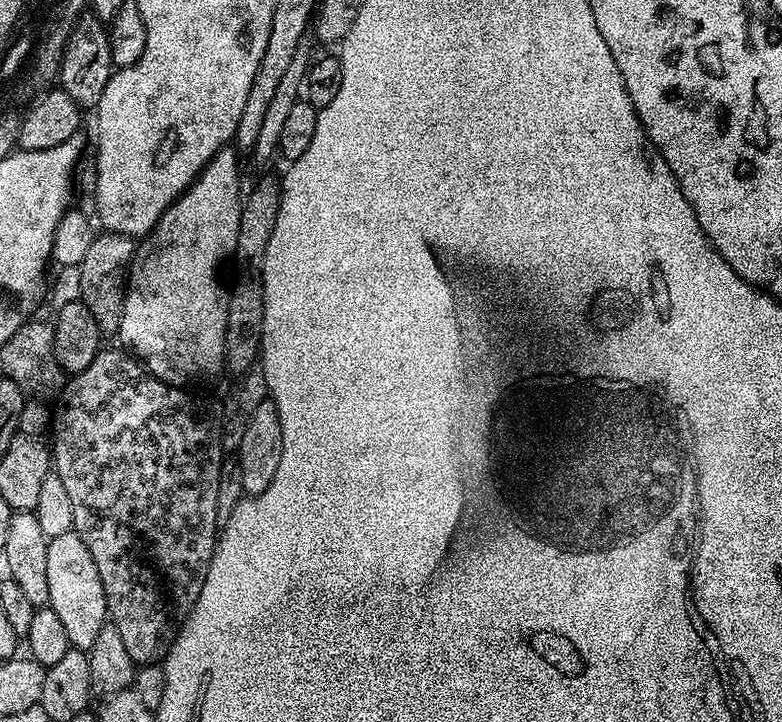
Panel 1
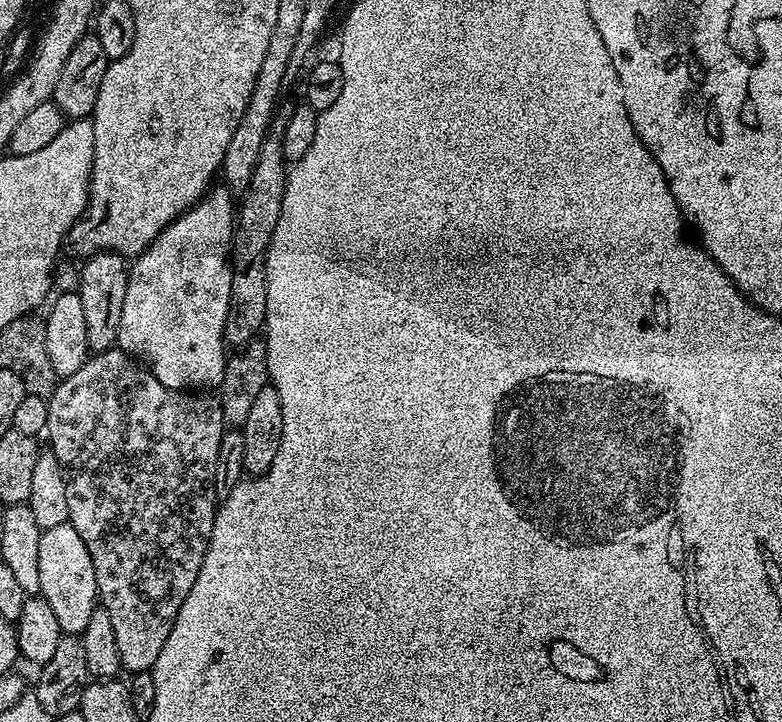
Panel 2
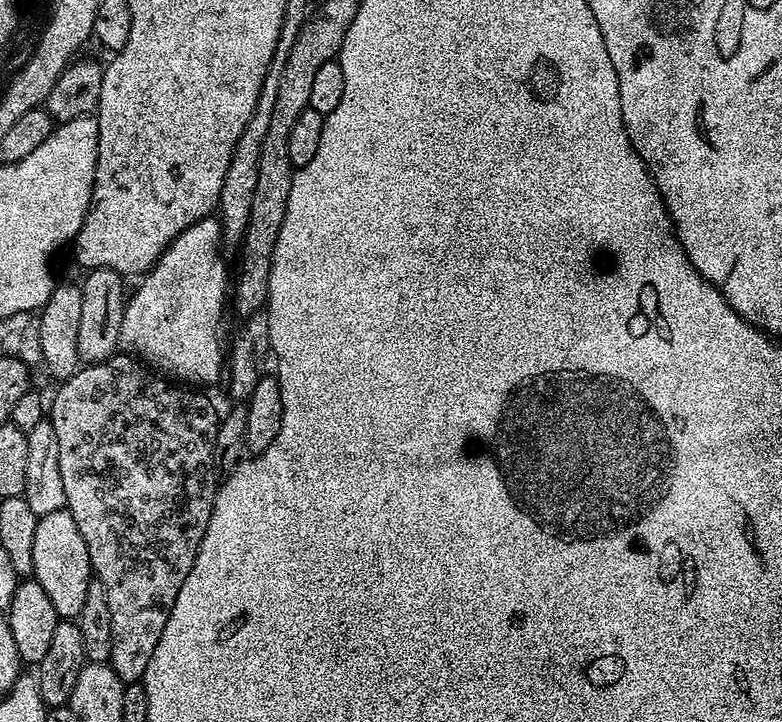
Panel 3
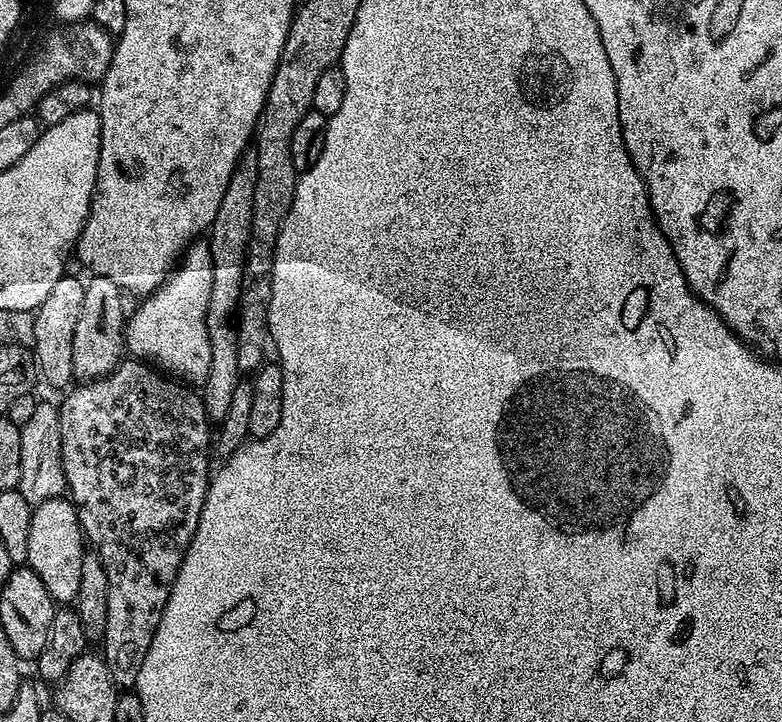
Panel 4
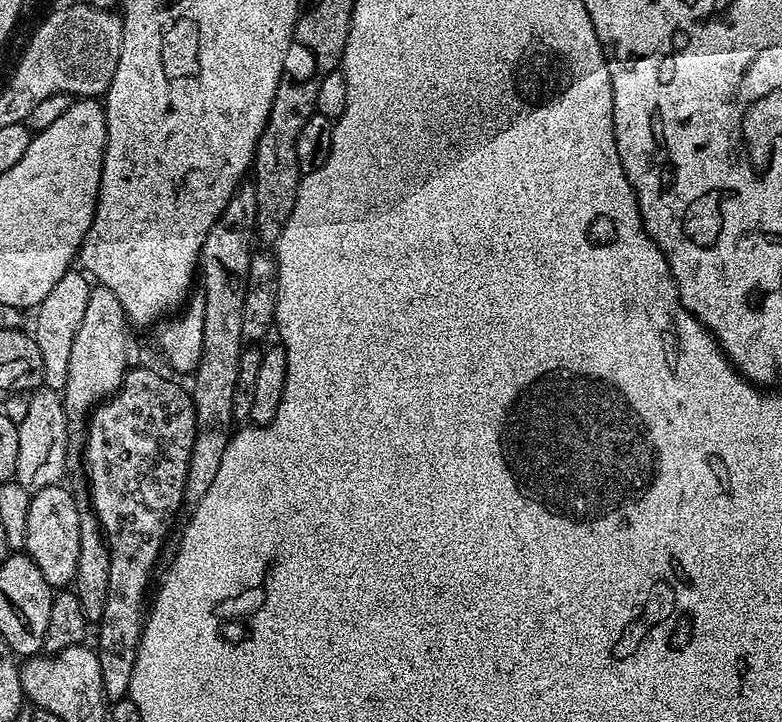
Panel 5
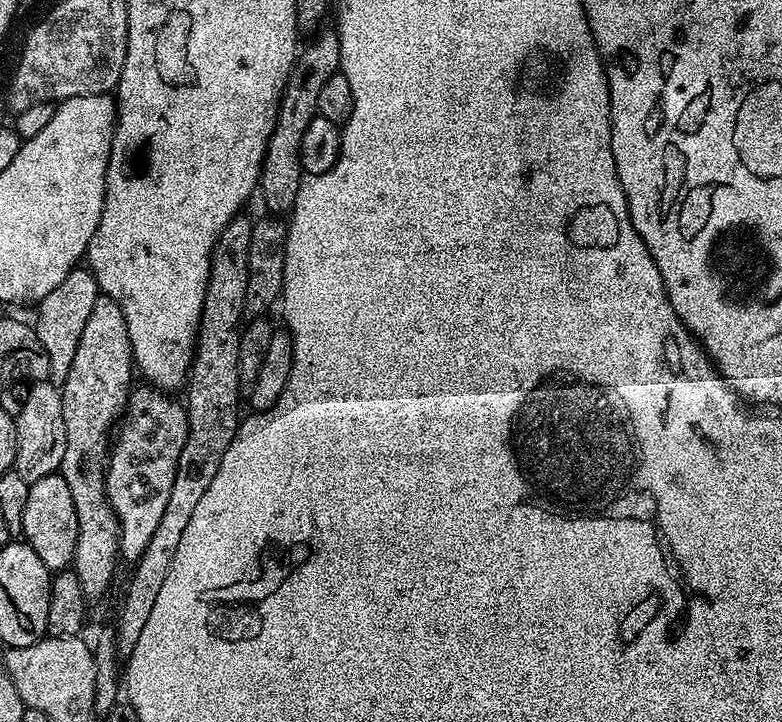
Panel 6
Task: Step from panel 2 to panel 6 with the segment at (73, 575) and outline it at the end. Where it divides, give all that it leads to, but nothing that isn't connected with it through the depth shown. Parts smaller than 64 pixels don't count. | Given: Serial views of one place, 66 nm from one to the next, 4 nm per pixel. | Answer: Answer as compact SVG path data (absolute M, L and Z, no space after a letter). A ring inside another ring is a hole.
M53 474L29 483L20 527L23 539L49 570L64 570L71 565L78 546L78 510L74 510L74 498L70 498L70 486L66 486L64 476Z

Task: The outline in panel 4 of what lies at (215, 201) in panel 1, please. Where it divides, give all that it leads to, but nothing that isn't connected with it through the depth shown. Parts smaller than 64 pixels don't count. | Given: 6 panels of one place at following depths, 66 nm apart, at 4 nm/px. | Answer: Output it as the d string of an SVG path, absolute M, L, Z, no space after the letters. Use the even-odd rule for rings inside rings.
M193 242L188 245L182 259L171 274L149 296L139 301L136 309L131 309L124 325L124 342L127 351L135 359L155 366L161 373L175 378L189 386L203 385L210 374L210 334L206 330L206 314L210 306L210 286L213 285L214 266L207 243Z

